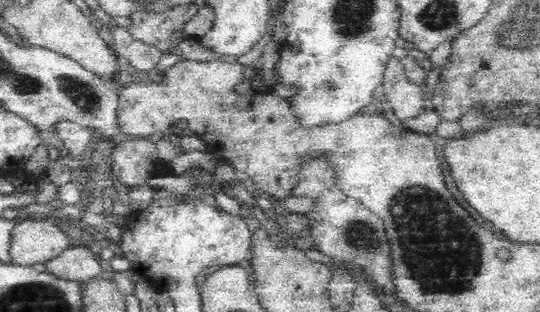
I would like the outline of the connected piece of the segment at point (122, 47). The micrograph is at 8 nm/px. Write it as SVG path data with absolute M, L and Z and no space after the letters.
M124 26L112 27L110 32L114 39L112 49L118 56L128 59L131 71L152 71L158 65L163 54L160 49L133 39Z

